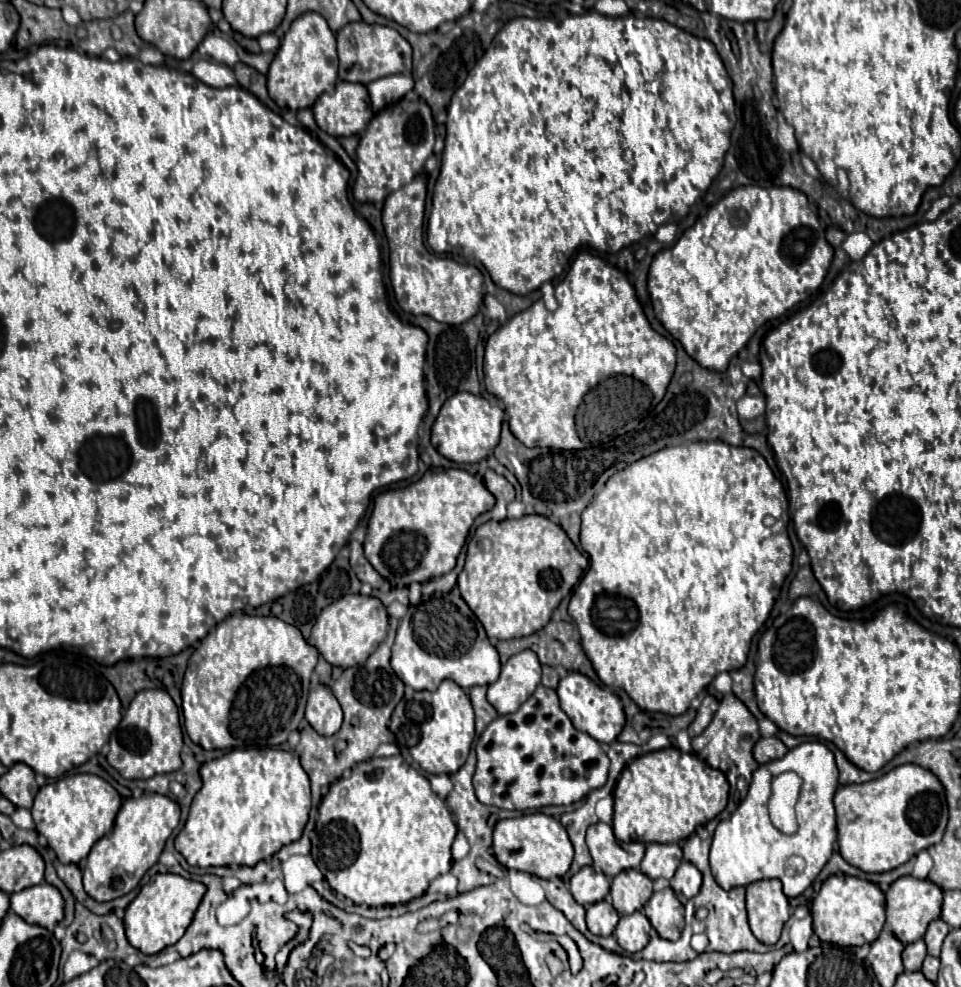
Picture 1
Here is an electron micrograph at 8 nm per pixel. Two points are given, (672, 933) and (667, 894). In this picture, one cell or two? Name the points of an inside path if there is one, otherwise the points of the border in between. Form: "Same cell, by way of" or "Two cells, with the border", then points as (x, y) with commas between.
Same cell, by way of (667, 914)

